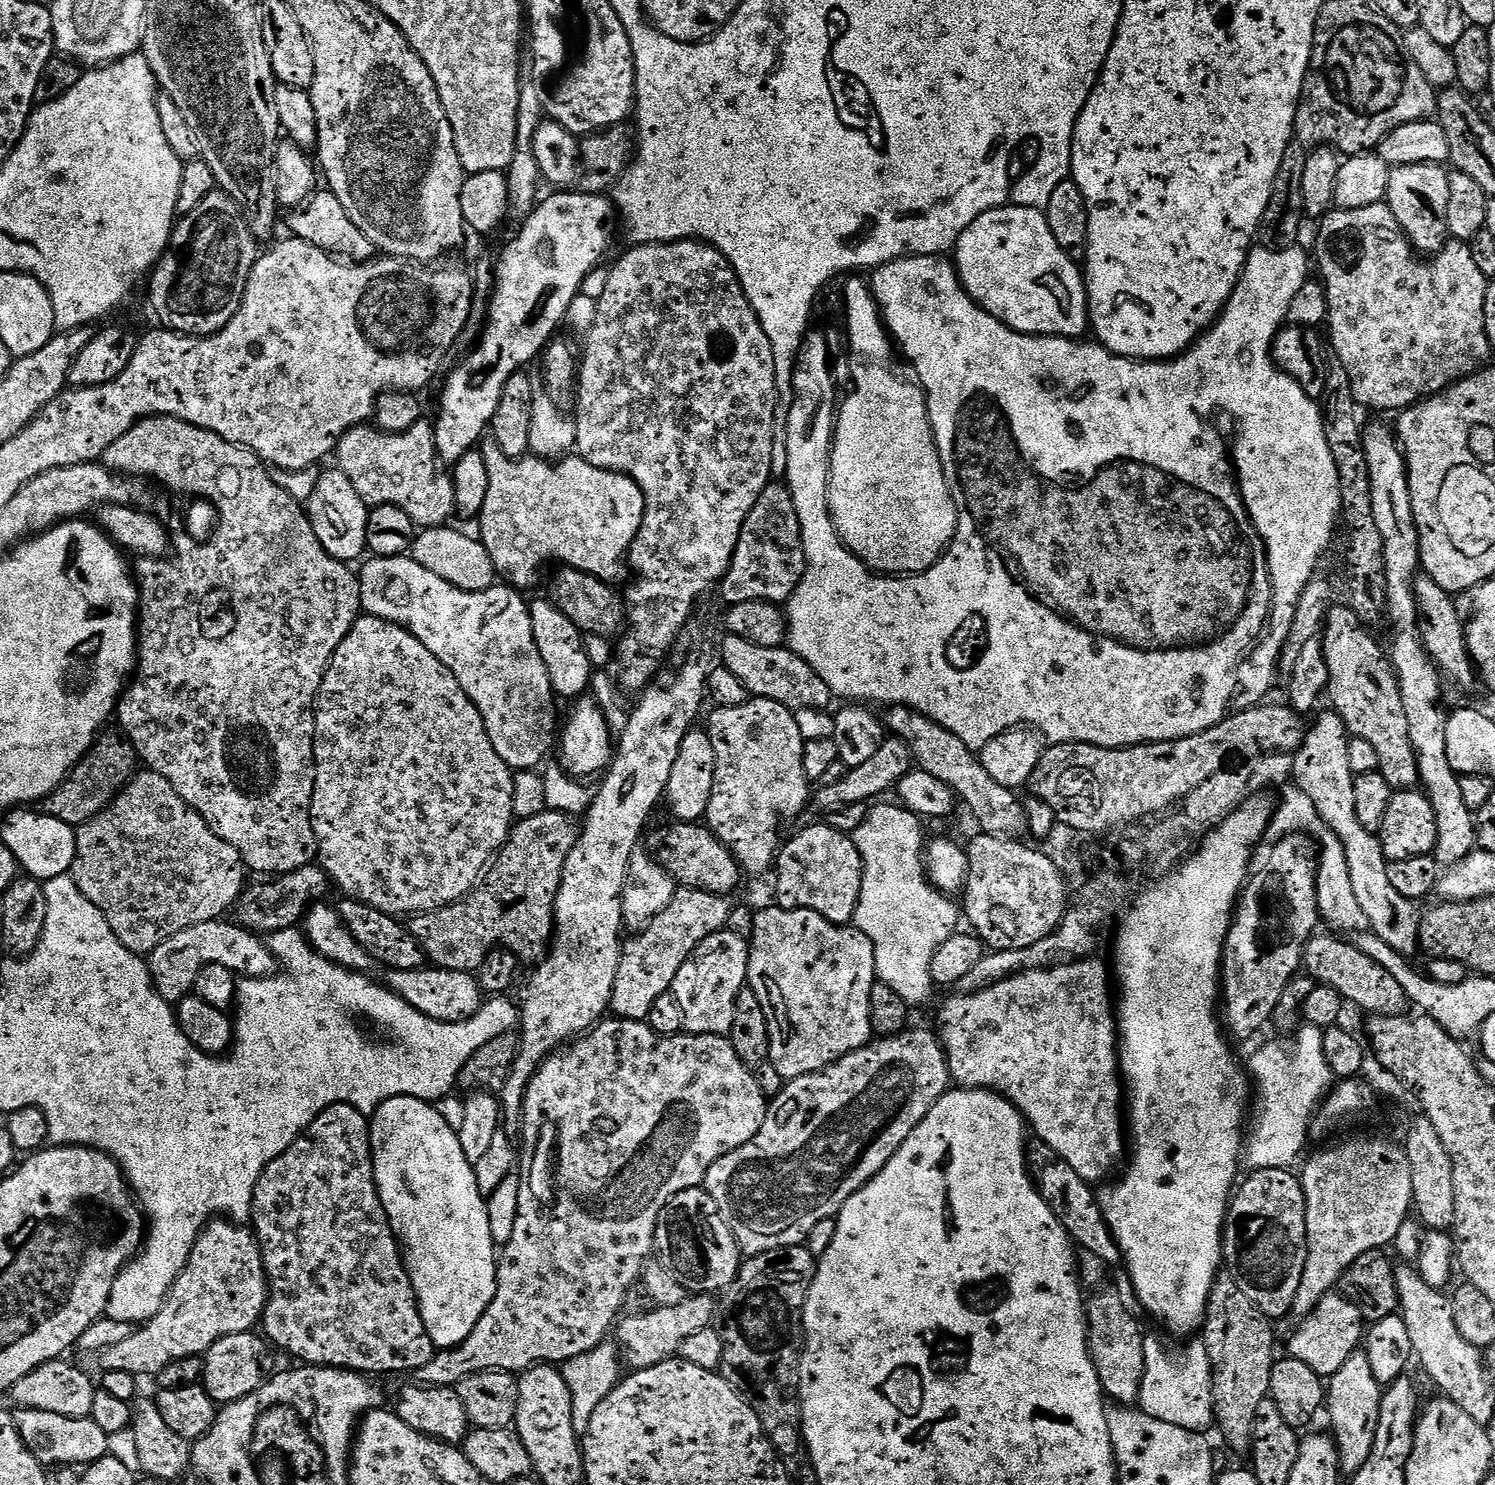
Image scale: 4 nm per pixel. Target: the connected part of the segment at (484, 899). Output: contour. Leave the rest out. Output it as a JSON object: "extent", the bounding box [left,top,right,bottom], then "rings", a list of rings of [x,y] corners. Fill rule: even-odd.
{"extent":[410,810,578,973],"rings":[[[545,810],[534,818],[516,820],[503,848],[496,853],[486,875],[468,895],[433,912],[413,915],[410,927],[418,946],[435,967],[459,972],[476,973],[493,948],[506,948],[521,962],[544,959],[552,942],[556,918],[556,899],[570,850],[574,850],[578,824],[571,815]]]}

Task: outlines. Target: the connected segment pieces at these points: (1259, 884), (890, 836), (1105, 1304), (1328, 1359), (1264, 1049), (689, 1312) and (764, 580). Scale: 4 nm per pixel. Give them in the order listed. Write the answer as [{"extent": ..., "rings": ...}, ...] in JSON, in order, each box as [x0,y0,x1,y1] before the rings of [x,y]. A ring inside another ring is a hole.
[{"extent":[1220,832,1322,1040],"rings":[[[1293,832],[1292,835],[1275,841],[1271,846],[1272,853],[1269,854],[1264,869],[1247,881],[1236,905],[1234,919],[1224,943],[1224,958],[1220,962],[1222,1023],[1233,1037],[1236,1035],[1240,1040],[1250,1039],[1263,1024],[1267,1025],[1271,1021],[1278,998],[1281,997],[1286,984],[1301,971],[1304,947],[1319,929],[1316,927],[1321,927],[1322,924],[1316,889],[1317,841],[1305,833]]]},{"extent":[850,802,962,1005],"rings":[[[880,802],[869,807],[868,816],[850,835],[862,854],[864,877],[862,894],[856,907],[855,927],[860,929],[870,942],[874,942],[876,978],[879,983],[890,986],[908,1005],[924,1004],[932,996],[934,985],[930,974],[930,962],[934,962],[934,950],[958,931],[962,912],[951,904],[949,897],[932,885],[926,871],[926,839],[921,817],[915,816],[899,803]]]},{"extent":[1086,1292,1146,1405],"rings":[[[1096,1292],[1086,1300],[1088,1349],[1098,1370],[1100,1385],[1109,1401],[1117,1405],[1135,1405],[1140,1398],[1140,1383],[1146,1366],[1146,1337],[1138,1321],[1132,1317],[1128,1304],[1116,1292]]]},{"extent":[1287,1294,1366,1378],"rings":[[[1342,1294],[1324,1296],[1316,1309],[1297,1324],[1300,1325],[1296,1333],[1288,1340],[1287,1355],[1310,1366],[1321,1378],[1331,1378],[1346,1363],[1346,1358],[1358,1351],[1366,1336],[1366,1321],[1358,1306]]]},{"extent":[1246,1035,1334,1169],"rings":[[[1297,1035],[1293,1044],[1264,1044],[1252,1056],[1250,1080],[1254,1092],[1260,1095],[1260,1113],[1256,1116],[1256,1125],[1252,1128],[1252,1137],[1246,1140],[1246,1164],[1249,1169],[1286,1168],[1291,1169],[1296,1159],[1301,1159],[1300,1151],[1307,1142],[1308,1123],[1312,1120],[1312,1111],[1321,1107],[1334,1084],[1330,1066],[1326,1066],[1326,1054],[1322,1054],[1322,1035]]]},{"extent":[614,1294,718,1370],"rings":[[[692,1294],[678,1306],[655,1308],[650,1314],[641,1316],[624,1316],[614,1328],[623,1363],[628,1363],[629,1369],[639,1370],[673,1359],[679,1353],[682,1342],[701,1335],[705,1331],[703,1328],[711,1322],[712,1315],[714,1320],[718,1304],[712,1300],[715,1299],[708,1294]]]},{"extent":[718,482,807,606],"rings":[[[770,482],[766,490],[762,490],[758,502],[754,502],[754,510],[750,510],[742,526],[734,558],[718,585],[718,593],[728,606],[755,600],[786,602],[804,577],[807,565],[794,498],[787,483]]]}]

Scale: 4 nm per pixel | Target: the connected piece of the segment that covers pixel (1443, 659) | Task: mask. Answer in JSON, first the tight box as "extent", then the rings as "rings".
{"extent":[1414,574,1478,688],"rings":[[[1423,574],[1417,575],[1414,582],[1414,594],[1416,605],[1420,611],[1420,637],[1424,643],[1424,649],[1428,651],[1428,657],[1432,663],[1440,669],[1440,675],[1445,681],[1453,680],[1460,688],[1472,688],[1478,684],[1478,673],[1472,662],[1472,655],[1468,653],[1468,643],[1464,633],[1465,617],[1460,617],[1456,609],[1453,593],[1442,590],[1434,578]]]}

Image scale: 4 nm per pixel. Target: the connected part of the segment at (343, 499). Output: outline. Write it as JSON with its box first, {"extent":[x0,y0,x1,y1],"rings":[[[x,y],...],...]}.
{"extent":[306,466,370,562],"rings":[[[332,466],[329,472],[321,471],[318,482],[306,501],[306,511],[308,520],[314,526],[314,534],[318,534],[318,542],[322,542],[322,546],[335,560],[353,562],[360,555],[365,555],[370,509],[362,502],[362,498],[358,498],[358,490],[354,490],[350,478],[346,478],[346,474],[339,467]]]}

